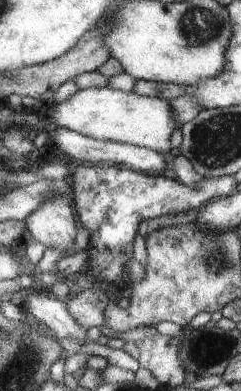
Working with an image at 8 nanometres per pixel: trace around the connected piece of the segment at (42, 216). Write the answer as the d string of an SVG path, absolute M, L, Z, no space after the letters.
M62 197L51 200L38 212L26 220L28 233L46 248L54 248L68 253L76 247L76 237L80 231L76 207L68 204Z

